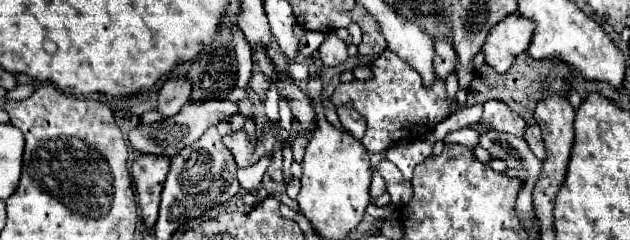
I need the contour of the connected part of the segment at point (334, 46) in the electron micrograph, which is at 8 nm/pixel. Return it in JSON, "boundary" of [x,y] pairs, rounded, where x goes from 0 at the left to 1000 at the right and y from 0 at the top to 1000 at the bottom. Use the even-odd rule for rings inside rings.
{"boundary":[[[519,138],[516,171],[506,196],[506,238],[513,254],[513,271],[532,279],[541,271],[544,254],[551,254],[554,221],[551,221],[551,179],[541,171],[532,138]]]}

